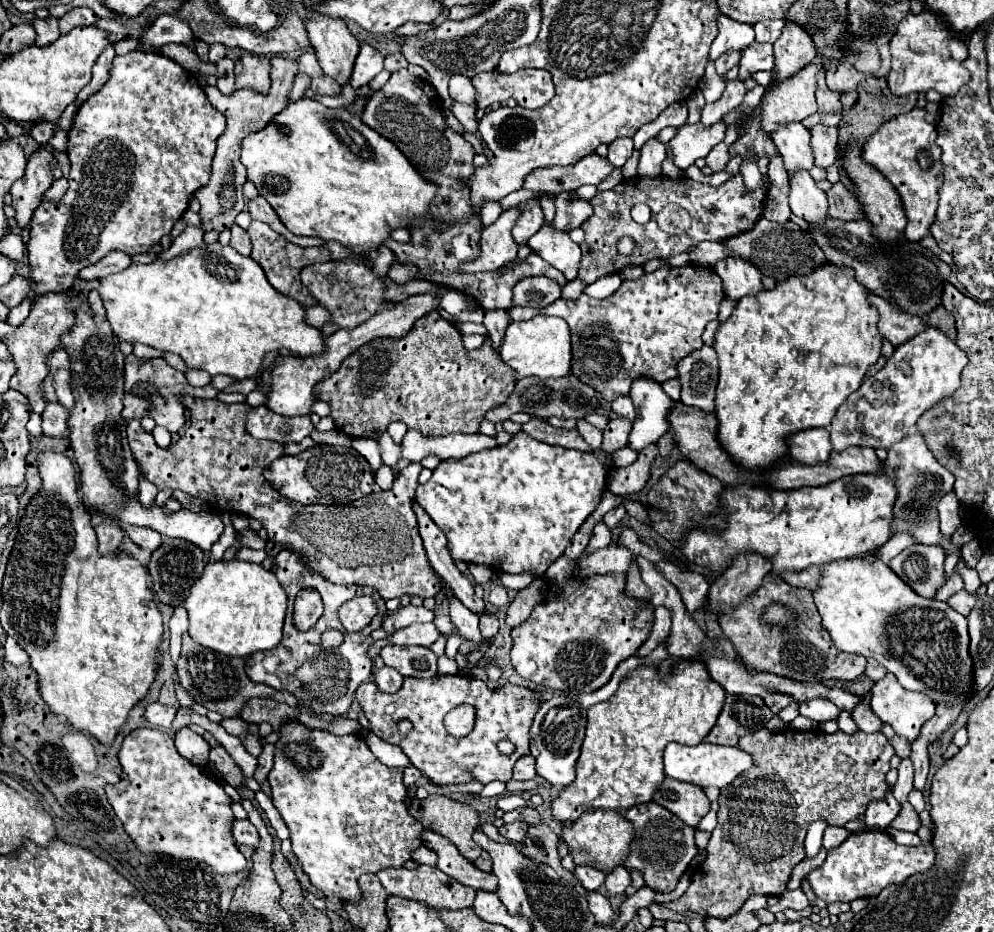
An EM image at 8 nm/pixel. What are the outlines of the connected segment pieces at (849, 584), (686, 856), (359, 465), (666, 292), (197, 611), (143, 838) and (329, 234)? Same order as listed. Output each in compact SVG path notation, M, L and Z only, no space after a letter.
M879 558L875 560L837 560L837 562L831 562L831 564L825 564L821 566L821 580L819 580L819 586L813 590L813 596L815 596L815 606L819 610L819 616L821 616L821 624L823 628L827 630L827 634L831 636L833 644L841 650L841 652L849 652L849 654L859 654L859 656L865 656L865 658L875 658L881 666L885 666L891 674L895 674L895 678L899 680L899 684L905 688L905 690L915 690L915 692L923 692L927 694L933 702L947 702L947 704L953 704L959 696L967 694L967 690L971 688L973 684L973 662L971 662L971 656L969 656L969 634L967 634L967 622L965 622L965 616L961 616L959 612L951 610L945 602L939 602L939 600L927 600L915 592L911 592L911 588L907 588L907 584L887 566L883 564Z
M655 802L633 806L625 812L625 816L633 824L633 840L631 840L631 852L623 862L623 866L629 872L639 870L645 878L645 886L655 888L657 892L675 890L681 874L687 870L689 862L697 854L693 828L683 824L675 814L671 814L667 808L661 808Z
M317 444L295 456L281 456L263 470L263 476L281 496L299 504L349 504L375 488L371 466L359 452L327 444Z
M699 264L687 266L661 266L651 274L643 274L639 280L623 280L621 288L605 300L595 300L587 294L581 294L577 300L559 298L547 308L541 308L543 314L559 316L569 324L571 346L573 346L573 364L571 374L595 388L609 404L617 396L627 396L635 378L651 378L657 384L677 378L677 364L683 356L699 350L703 346L701 334L705 324L717 318L719 304L723 300L723 288L719 276L713 268L699 268Z
M239 558L205 564L199 580L191 586L185 606L189 612L189 636L225 656L247 658L253 652L275 648L283 638L287 594L261 564Z
M137 728L123 738L117 756L123 774L117 784L105 786L105 794L125 832L141 852L203 860L219 874L247 868L247 860L237 850L231 834L231 798L225 794L221 780L179 756L167 732Z
M301 98L301 100L295 100L295 102L289 102L289 106L277 114L263 130L259 132L253 132L249 136L243 138L241 142L241 162L245 164L247 168L247 180L255 184L259 196L263 196L271 208L277 212L279 220L297 236L321 236L325 240L337 240L341 242L345 248L349 248L353 254L361 256L361 254L369 254L369 252L375 252L387 238L389 238L389 232L395 230L395 228L407 228L411 224L413 218L417 216L423 216L429 212L429 204L435 196L435 184L429 184L409 162L407 158L397 150L397 146L393 142L389 142L387 138L383 138L381 134L377 134L375 130L371 130L367 124L363 124L363 120L355 114L351 114L349 110L345 108L327 108L323 106L319 100L315 98Z

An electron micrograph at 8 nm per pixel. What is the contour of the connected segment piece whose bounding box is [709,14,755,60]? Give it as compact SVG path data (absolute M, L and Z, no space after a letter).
M719 16L719 34L709 50L709 58L717 60L717 56L723 56L731 50L743 52L747 46L751 46L755 40L755 32L749 24L735 22L727 16Z

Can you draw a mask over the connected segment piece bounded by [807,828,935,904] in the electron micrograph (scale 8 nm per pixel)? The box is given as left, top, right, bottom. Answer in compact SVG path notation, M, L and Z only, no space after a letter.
M865 828L863 832L849 834L843 844L829 850L825 862L807 876L807 882L815 896L827 904L851 902L855 898L879 896L883 888L899 884L917 872L927 872L933 866L933 860L935 850L931 844L919 844L913 848L899 846L886 831Z

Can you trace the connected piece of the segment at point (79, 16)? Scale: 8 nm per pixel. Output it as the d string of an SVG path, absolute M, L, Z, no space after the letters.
M73 8L63 18L59 18L61 34L67 34L69 30L73 30L77 26L93 26L95 20L99 20L99 18L91 8Z

